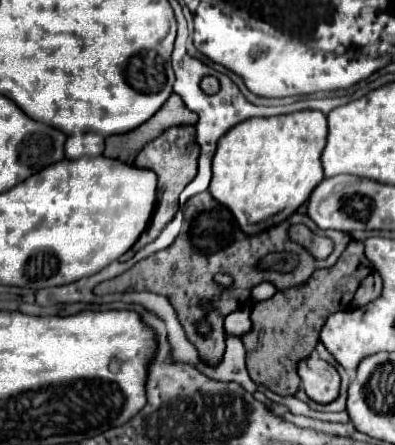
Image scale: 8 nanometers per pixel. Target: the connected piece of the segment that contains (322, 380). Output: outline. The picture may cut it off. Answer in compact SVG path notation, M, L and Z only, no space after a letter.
M310 357L300 363L298 373L302 379L302 389L312 401L320 405L328 405L338 397L340 377L336 369L326 361L318 357Z

